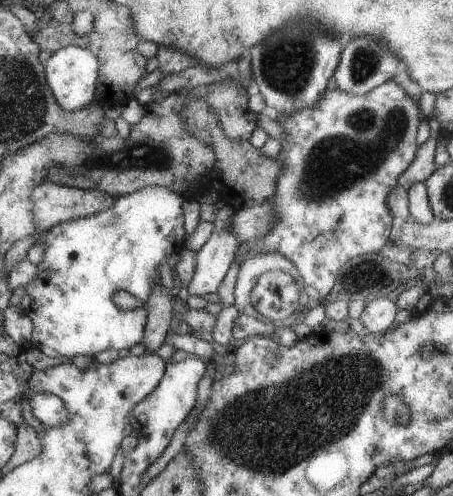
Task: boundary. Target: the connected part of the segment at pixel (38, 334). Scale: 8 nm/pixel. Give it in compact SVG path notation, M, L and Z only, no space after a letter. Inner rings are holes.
M145 187L140 191L125 196L115 196L115 203L95 215L67 219L53 225L43 236L43 261L37 265L37 277L25 287L32 296L28 317L34 326L32 344L47 357L92 356L106 350L116 350L121 354L141 344L145 336L148 319L146 309L152 288L162 285L166 274L163 267L166 260L179 254L184 248L186 234L184 231L184 199L175 191L165 187ZM126 291L135 297L141 305L135 309L121 311L113 301L115 292Z

